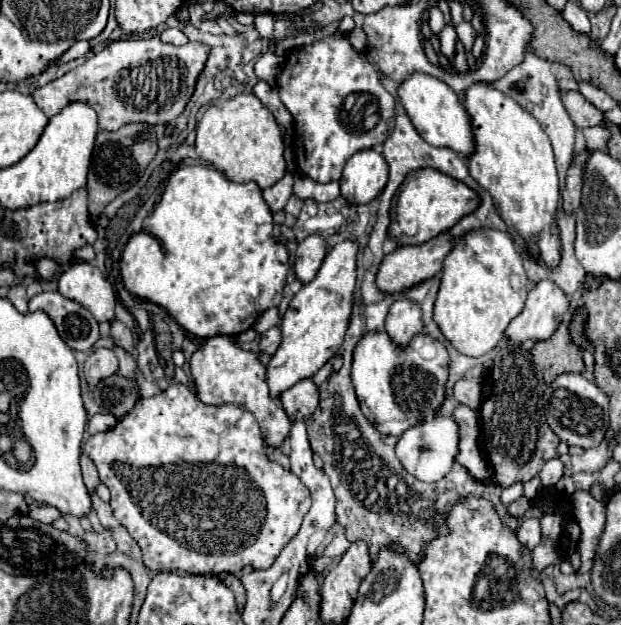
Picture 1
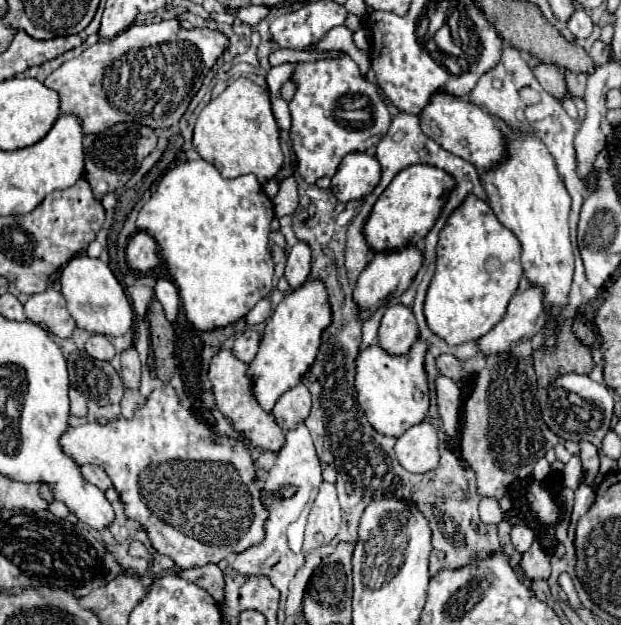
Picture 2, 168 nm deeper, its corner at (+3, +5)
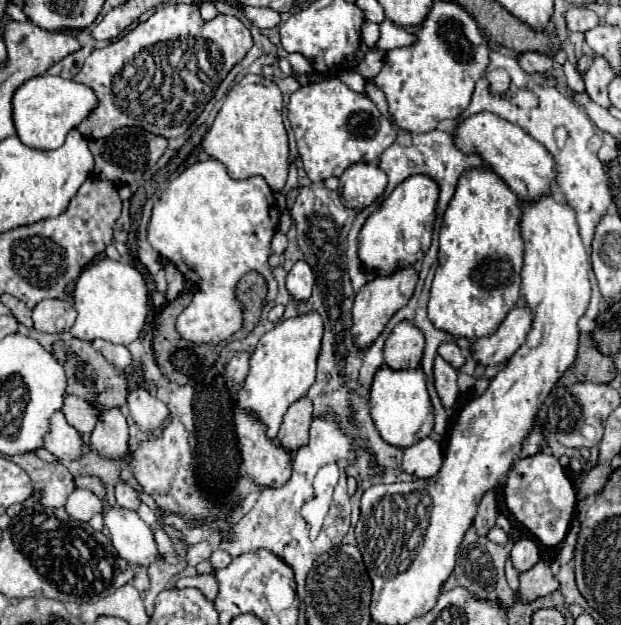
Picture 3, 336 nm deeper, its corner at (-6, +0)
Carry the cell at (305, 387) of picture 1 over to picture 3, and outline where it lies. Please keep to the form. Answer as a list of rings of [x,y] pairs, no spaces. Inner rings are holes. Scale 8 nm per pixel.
[[[301,397],[287,409],[277,441],[285,449],[297,449],[305,445],[305,441],[309,439],[311,421],[313,421],[313,403],[309,397]]]

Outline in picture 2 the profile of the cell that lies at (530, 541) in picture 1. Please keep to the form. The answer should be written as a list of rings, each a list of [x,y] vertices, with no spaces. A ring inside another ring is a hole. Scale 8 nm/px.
[[[514,526],[510,536],[512,536],[512,544],[514,544],[516,552],[520,552],[520,554],[526,552],[534,542],[534,532],[528,526]]]

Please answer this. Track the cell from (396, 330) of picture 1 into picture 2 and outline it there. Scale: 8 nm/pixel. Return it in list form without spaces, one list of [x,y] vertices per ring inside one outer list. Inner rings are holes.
[[[402,304],[388,306],[380,330],[378,330],[378,344],[394,356],[402,356],[410,350],[410,346],[418,340],[418,324],[412,316],[412,310]]]

